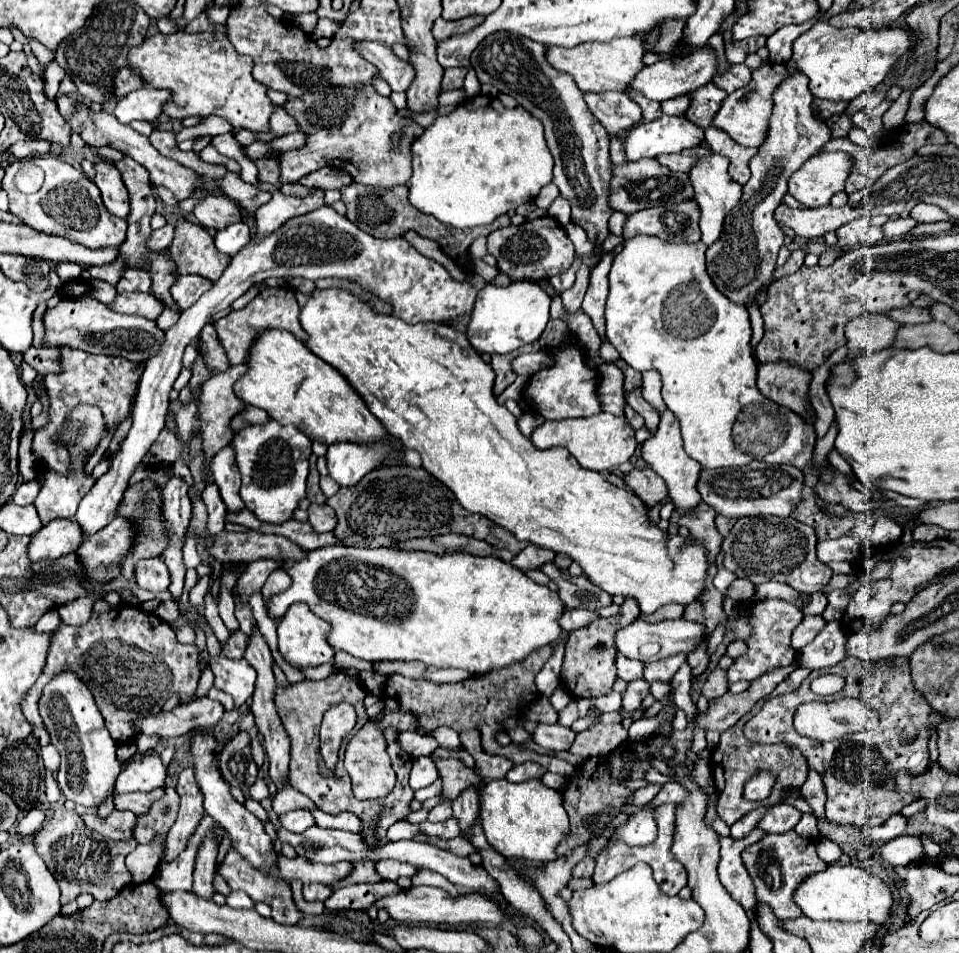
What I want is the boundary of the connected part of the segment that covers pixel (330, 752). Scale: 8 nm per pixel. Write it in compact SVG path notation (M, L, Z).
M341 703L325 713L321 723L321 755L325 759L327 769L335 767L342 740L353 731L355 721L355 709L349 703Z

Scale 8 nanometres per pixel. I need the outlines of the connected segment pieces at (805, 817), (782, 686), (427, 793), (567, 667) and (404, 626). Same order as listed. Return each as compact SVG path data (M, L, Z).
M803 813L799 823L795 825L795 831L803 837L811 837L813 841L819 837L819 829L817 829L817 817L811 813Z
M805 667L795 669L793 673L789 673L789 675L771 691L771 695L783 695L783 693L791 693L791 691L799 689L801 681L803 681L807 675L809 675L809 669L805 669Z
M437 779L433 785L429 785L429 787L423 787L423 789L419 789L419 791L415 791L415 799L417 801L427 801L427 799L431 799L431 797L437 797L441 793L441 781Z
M625 601L621 605L621 613L595 621L587 629L577 629L577 633L569 633L569 639L565 643L565 657L563 657L563 675L561 683L569 691L573 699L591 699L591 697L601 697L613 691L613 683L617 681L617 645L615 645L615 635L619 629L627 627L639 617L639 607L635 601Z
M335 545L335 547L321 547L315 551L309 551L307 557L303 561L299 561L297 565L287 567L287 573L291 575L293 583L287 591L275 595L269 605L269 617L283 617L283 613L287 611L287 607L291 603L297 601L305 601L309 605L309 609L325 619L327 623L331 623L331 633L329 633L329 643L335 651L347 651L353 657L365 659L365 661L421 661L429 667L439 667L439 669L447 669L447 667L455 667L455 669L463 669L469 671L473 675L481 675L481 673L489 673L493 669L503 669L509 667L513 663L523 661L525 657L529 657L531 653L539 651L545 645L553 645L561 639L561 625L559 625L559 617L565 611L563 601L559 599L559 595L555 591L551 591L547 585L539 585L533 579L529 579L521 569L513 567L511 563L499 561L495 557L475 557L475 555L467 555L467 553L453 553L453 555L431 555L431 553L423 553L423 551L397 551L397 549L389 549L389 547L381 547L381 549L359 549L359 547L345 547L345 545Z

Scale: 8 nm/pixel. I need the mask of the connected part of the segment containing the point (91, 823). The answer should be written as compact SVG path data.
M115 809L107 821L101 821L95 813L83 815L83 821L89 829L101 833L105 839L113 841L127 841L133 837L133 829L137 825L137 815L133 811L119 811Z

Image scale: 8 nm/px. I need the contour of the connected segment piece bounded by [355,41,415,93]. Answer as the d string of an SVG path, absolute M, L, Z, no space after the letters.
M363 41L355 47L363 53L367 61L371 61L379 69L381 77L391 85L395 93L405 93L411 87L415 79L415 69L409 63L395 57L385 45L377 41Z

